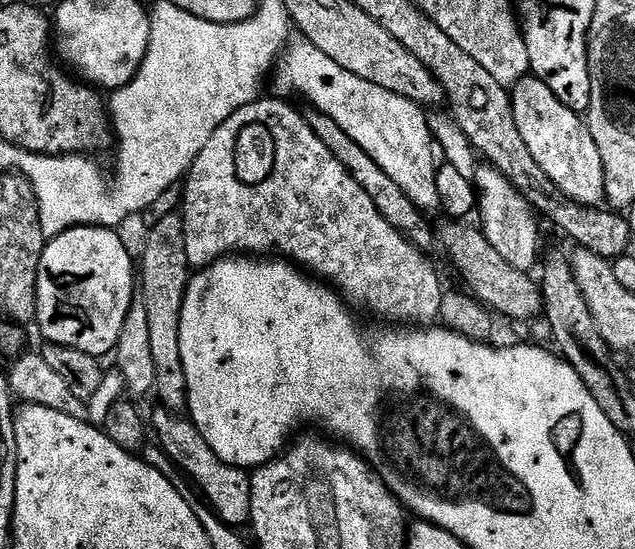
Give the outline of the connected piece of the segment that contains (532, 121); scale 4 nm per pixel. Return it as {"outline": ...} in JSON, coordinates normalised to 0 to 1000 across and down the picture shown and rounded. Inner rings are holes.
{"outline":[[[841,135],[828,137],[814,153],[805,155],[803,177],[816,244],[822,244],[822,259],[828,259],[841,295],[860,310],[860,324],[866,324],[866,332],[872,332],[872,339],[879,339],[888,357],[910,372],[950,373],[948,284],[942,281],[942,266],[935,266],[935,251],[915,206],[885,193],[885,186],[872,179],[872,164],[866,164],[866,157],[860,157],[860,149]]]}

